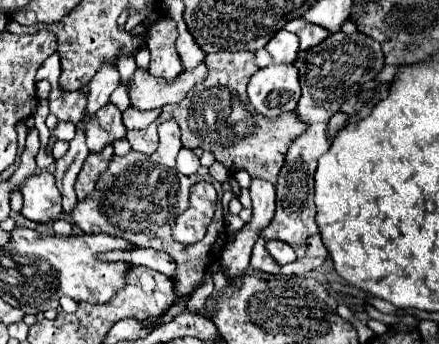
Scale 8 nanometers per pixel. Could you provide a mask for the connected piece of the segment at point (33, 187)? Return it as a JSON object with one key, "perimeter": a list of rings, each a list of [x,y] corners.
{"perimeter":[[[41,172],[27,178],[25,184],[21,186],[21,194],[23,194],[21,214],[27,220],[43,224],[43,222],[57,220],[63,212],[61,194],[55,186],[53,174],[49,172]]]}

